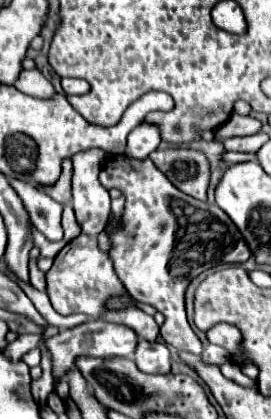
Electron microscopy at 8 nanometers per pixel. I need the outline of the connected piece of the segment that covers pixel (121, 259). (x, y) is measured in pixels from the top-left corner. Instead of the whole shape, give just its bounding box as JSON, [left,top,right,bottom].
[100,156,252,354]

